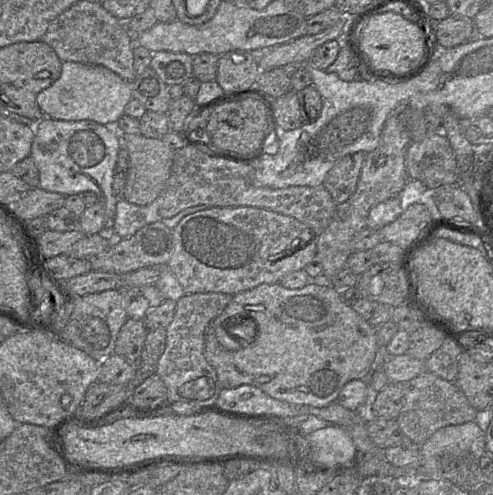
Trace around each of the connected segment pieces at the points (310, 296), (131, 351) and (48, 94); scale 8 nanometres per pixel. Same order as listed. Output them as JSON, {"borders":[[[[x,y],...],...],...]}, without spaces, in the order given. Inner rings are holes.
{"borders":[[[[310,280],[303,288],[287,289],[279,283],[260,284],[250,290],[235,294],[231,301],[209,325],[204,336],[204,355],[207,362],[215,369],[222,389],[236,388],[240,385],[254,386],[270,397],[291,403],[293,405],[303,405],[312,407],[325,407],[336,402],[343,386],[351,380],[366,379],[374,361],[378,349],[376,327],[369,324],[357,312],[354,311],[351,304],[348,304],[341,297],[340,291],[331,286],[328,282]],[[216,327],[226,327],[231,335],[246,335],[246,341],[243,340],[243,346],[236,351],[229,351],[223,348],[218,342],[215,330]]],[[[128,318],[117,335],[114,354],[123,357],[136,367],[147,331],[143,320]]],[[[65,61],[62,62],[60,77],[37,94],[36,103],[44,117],[63,121],[94,121],[114,127],[131,99],[131,82],[123,80],[108,68]]]]}

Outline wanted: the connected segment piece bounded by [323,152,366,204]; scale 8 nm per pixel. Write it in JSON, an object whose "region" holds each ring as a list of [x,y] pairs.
{"region":[[[364,152],[344,156],[328,172],[323,186],[337,204],[345,202],[355,192],[365,158]]]}

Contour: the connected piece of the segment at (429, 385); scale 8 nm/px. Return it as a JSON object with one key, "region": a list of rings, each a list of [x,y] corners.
{"region":[[[429,371],[401,382],[405,405],[396,421],[405,437],[415,444],[422,445],[438,429],[475,421],[477,410],[469,403],[463,391],[455,382],[449,382]]]}

